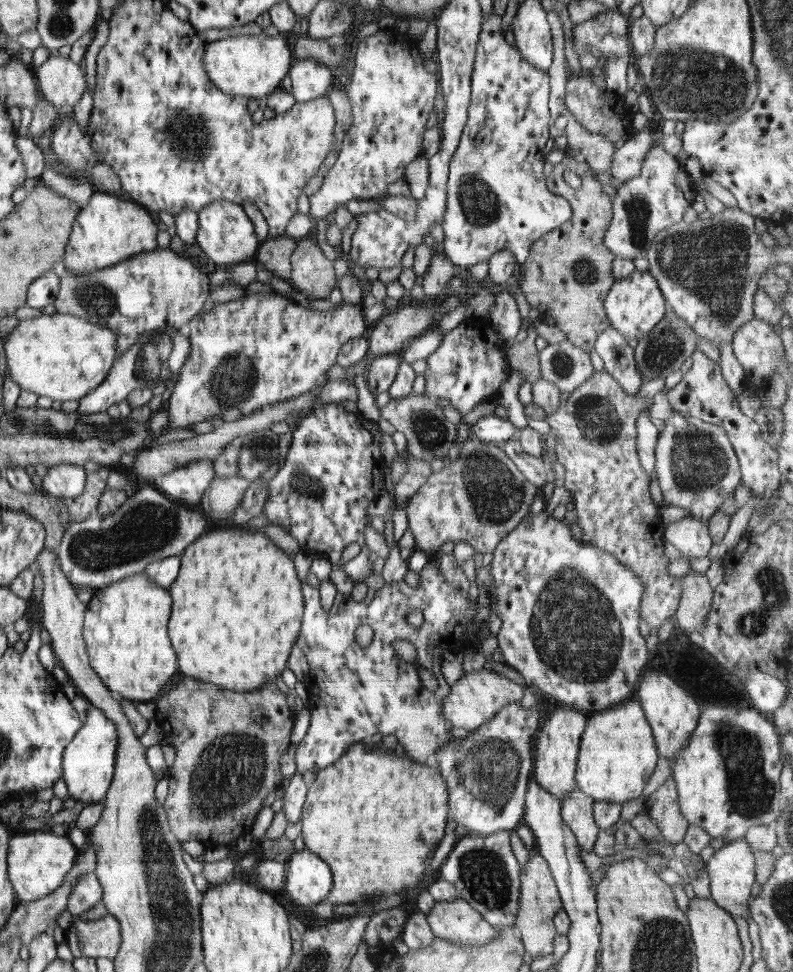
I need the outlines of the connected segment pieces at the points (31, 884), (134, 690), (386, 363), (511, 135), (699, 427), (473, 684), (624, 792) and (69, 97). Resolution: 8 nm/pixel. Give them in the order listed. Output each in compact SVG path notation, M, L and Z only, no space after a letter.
M44 829L33 834L12 834L7 854L7 875L18 903L44 898L60 888L78 855L79 849L72 844L68 835L57 836Z
M144 572L127 576L93 593L83 622L89 667L120 700L156 701L178 672L176 652L166 632L170 608L172 599L168 589L152 582Z
M395 353L380 355L370 361L365 378L374 396L389 390L396 378L400 363L401 355Z
M491 11L491 15L481 24L471 76L468 122L450 160L447 207L441 224L444 228L442 251L454 266L466 272L475 264L489 261L499 250L508 250L522 264L535 240L559 228L572 217L571 205L563 197L550 192L543 174L546 162L544 150L552 140L549 134L549 74L526 62L517 46L506 43L501 33L501 20L502 17Z
M674 408L673 413L672 418L664 421L666 427L658 435L654 452L656 479L666 505L681 506L690 510L692 517L708 520L741 484L737 455L720 425L683 416Z
M494 671L464 672L460 680L451 686L450 695L444 699L442 716L456 728L474 731L496 717L504 707L520 702L524 691L522 685Z
M625 702L587 719L576 762L576 785L595 801L628 802L643 794L659 754L655 738L638 702Z
M51 54L34 71L37 90L56 107L75 106L87 89L83 64Z

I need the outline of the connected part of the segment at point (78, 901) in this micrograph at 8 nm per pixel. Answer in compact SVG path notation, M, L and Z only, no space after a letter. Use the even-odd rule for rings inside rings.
M91 872L82 875L68 895L67 910L76 918L84 912L90 912L102 898L103 888L97 879L96 873Z

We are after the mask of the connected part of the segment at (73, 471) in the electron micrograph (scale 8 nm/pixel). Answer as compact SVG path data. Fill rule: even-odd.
M56 463L42 478L42 489L51 496L76 498L84 492L86 481L83 466Z

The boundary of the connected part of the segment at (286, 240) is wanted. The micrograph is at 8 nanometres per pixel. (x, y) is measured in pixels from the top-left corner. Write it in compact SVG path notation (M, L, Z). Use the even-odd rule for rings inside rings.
M286 235L268 238L259 245L255 254L256 262L264 264L264 268L272 274L289 281L291 277L291 256L297 247L296 239Z

